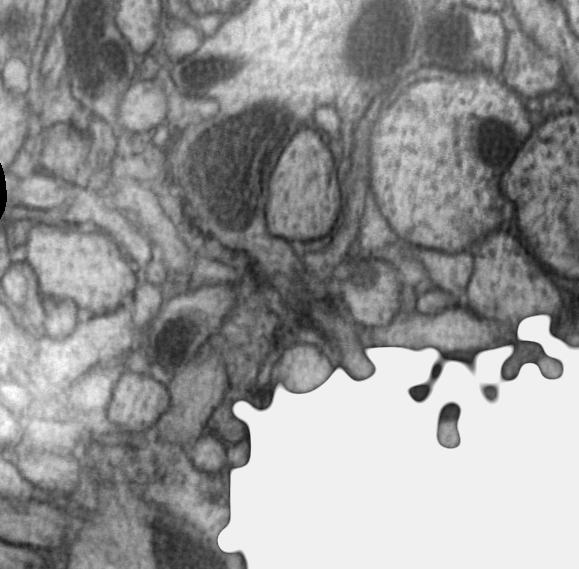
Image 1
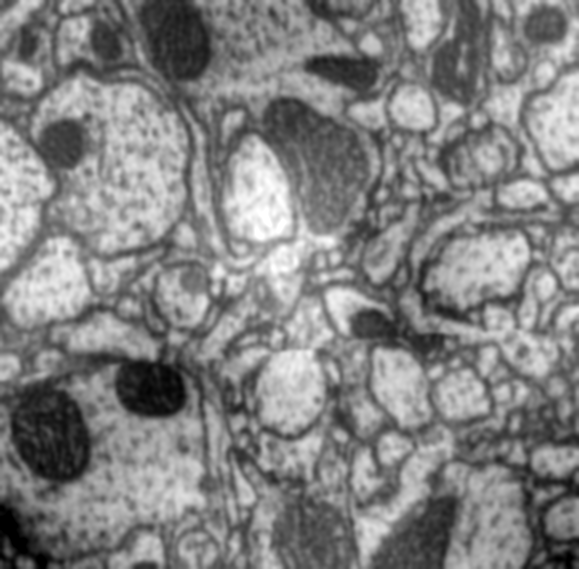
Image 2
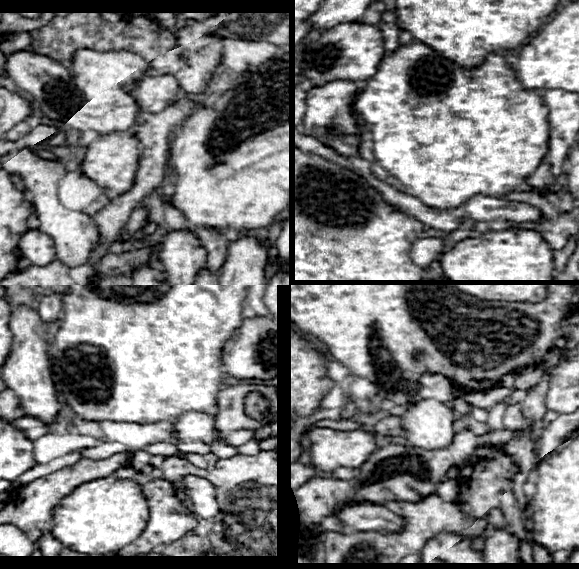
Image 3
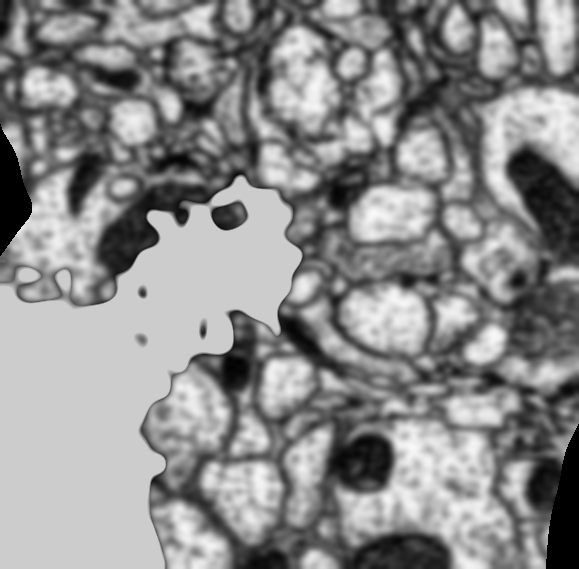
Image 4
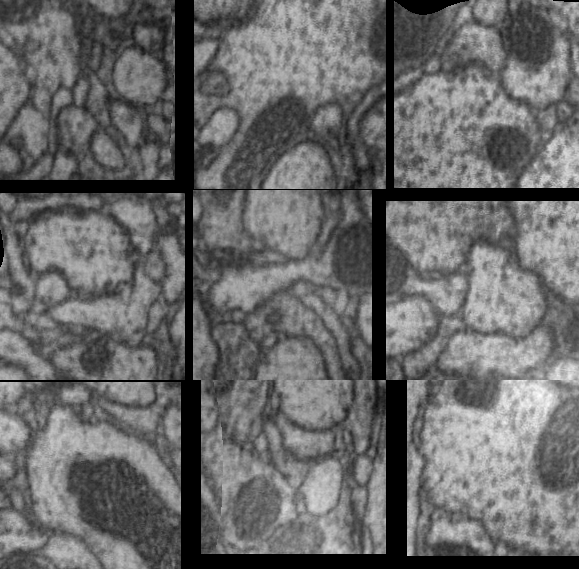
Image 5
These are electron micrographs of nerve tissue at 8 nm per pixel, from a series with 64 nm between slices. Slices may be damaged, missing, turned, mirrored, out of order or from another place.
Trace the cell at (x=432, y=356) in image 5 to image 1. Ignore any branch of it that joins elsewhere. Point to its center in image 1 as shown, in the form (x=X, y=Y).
(x=435, y=301)

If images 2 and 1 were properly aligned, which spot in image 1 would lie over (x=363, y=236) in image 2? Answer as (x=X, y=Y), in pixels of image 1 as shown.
(x=196, y=233)

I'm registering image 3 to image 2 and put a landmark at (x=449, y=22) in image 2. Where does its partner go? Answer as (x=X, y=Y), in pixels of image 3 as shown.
(x=348, y=474)

